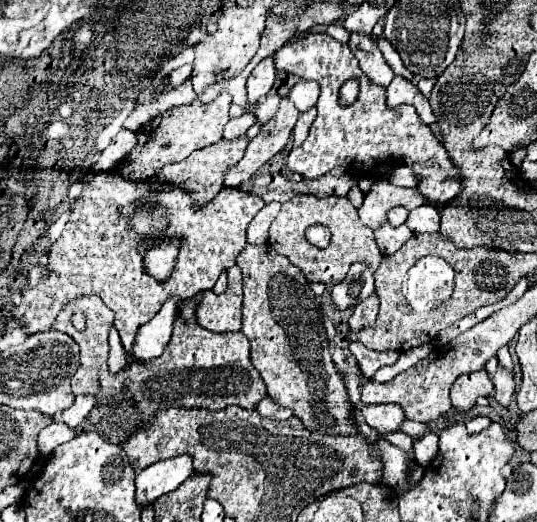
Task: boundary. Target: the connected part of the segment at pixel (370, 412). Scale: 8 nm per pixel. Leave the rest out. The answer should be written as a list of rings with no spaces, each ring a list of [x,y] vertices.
[[[364,404],[360,408],[368,426],[378,432],[396,432],[406,420],[400,406],[394,404]]]

